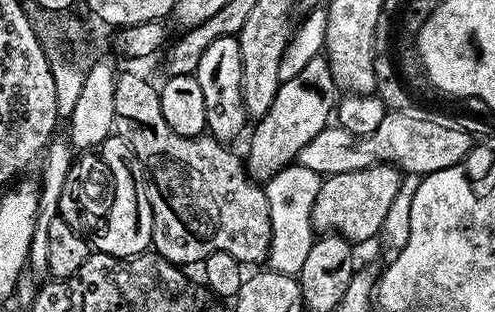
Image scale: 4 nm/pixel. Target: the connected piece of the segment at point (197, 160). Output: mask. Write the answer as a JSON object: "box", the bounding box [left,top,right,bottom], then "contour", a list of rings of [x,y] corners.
{"box":[114,71,271,267],"contour":[[[123,71],[118,74],[114,106],[114,132],[125,139],[125,143],[129,143],[136,159],[141,163],[147,182],[149,207],[153,211],[151,244],[154,252],[180,267],[198,266],[213,251],[225,251],[247,267],[258,261],[266,262],[271,246],[269,199],[266,188],[252,178],[244,158],[240,154],[238,157],[231,147],[222,141],[216,141],[210,135],[177,135],[177,131],[173,131],[169,123],[165,123],[165,115],[161,115],[159,89],[151,86],[139,73]]]}

